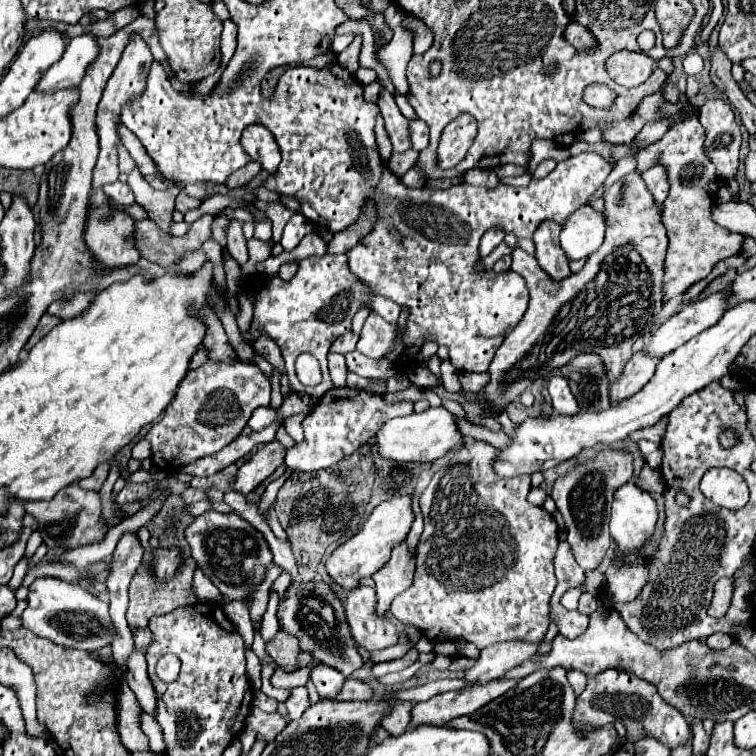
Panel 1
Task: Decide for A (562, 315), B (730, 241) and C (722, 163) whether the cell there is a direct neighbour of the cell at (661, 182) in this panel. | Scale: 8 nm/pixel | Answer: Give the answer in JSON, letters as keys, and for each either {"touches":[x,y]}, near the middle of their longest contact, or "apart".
{"A":{"touches":[650,191]},"B":{"touches":[667,176]},"C":"apart"}

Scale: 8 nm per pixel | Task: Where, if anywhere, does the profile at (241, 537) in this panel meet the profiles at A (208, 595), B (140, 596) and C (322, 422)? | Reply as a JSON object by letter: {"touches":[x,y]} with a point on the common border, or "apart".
{"A":{"touches":[210,580]},"B":{"touches":[195,561]},"C":"apart"}

